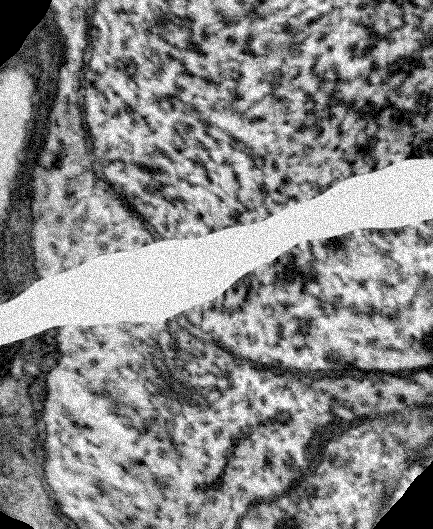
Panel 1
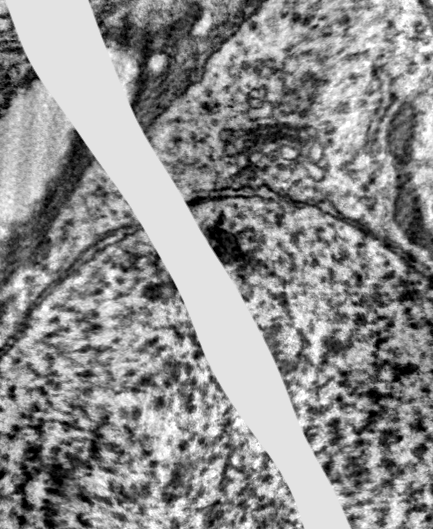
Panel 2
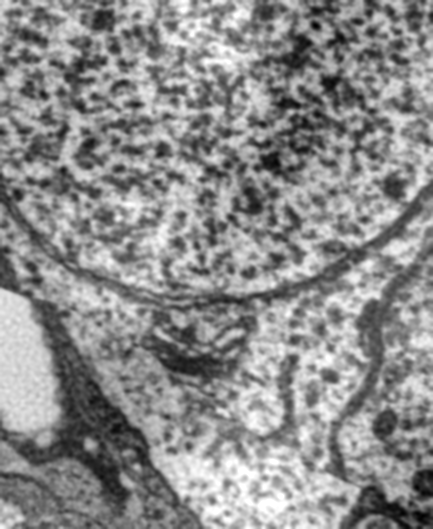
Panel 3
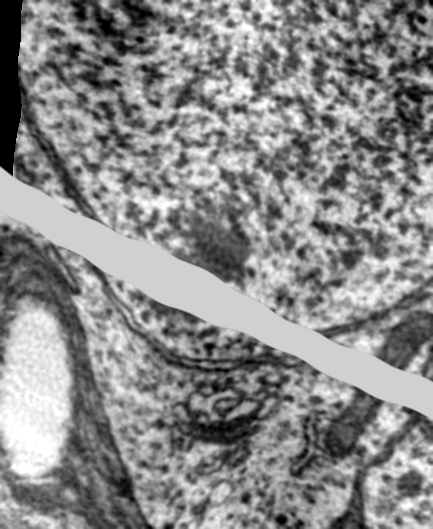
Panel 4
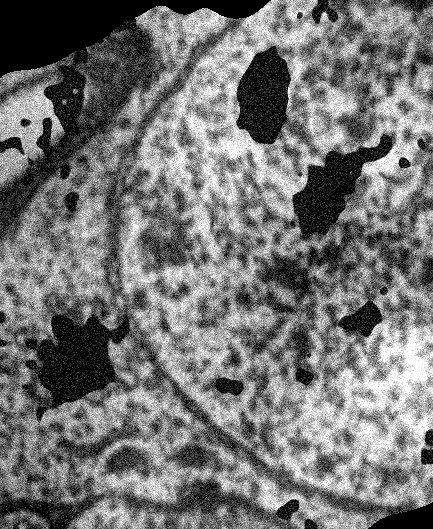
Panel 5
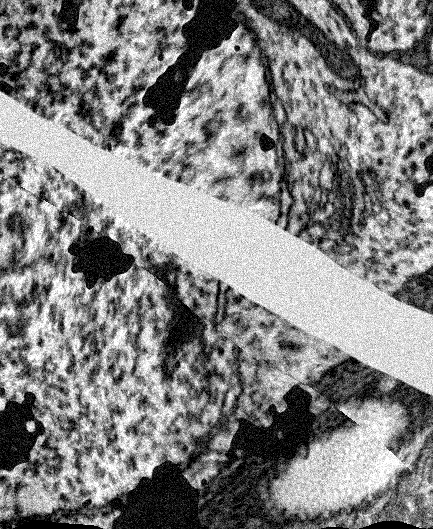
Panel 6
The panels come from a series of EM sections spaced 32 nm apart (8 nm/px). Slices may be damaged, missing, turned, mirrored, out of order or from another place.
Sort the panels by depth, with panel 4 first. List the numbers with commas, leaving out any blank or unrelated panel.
4, 6, 2, 5, 3, 1

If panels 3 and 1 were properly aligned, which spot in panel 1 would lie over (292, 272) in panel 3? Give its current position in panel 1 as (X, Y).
(286, 358)

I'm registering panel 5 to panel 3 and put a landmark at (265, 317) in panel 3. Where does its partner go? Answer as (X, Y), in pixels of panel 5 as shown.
(160, 396)

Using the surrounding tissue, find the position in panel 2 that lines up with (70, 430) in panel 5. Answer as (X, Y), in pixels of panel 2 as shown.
(360, 87)

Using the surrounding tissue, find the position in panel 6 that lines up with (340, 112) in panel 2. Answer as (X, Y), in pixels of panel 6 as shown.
(354, 137)

